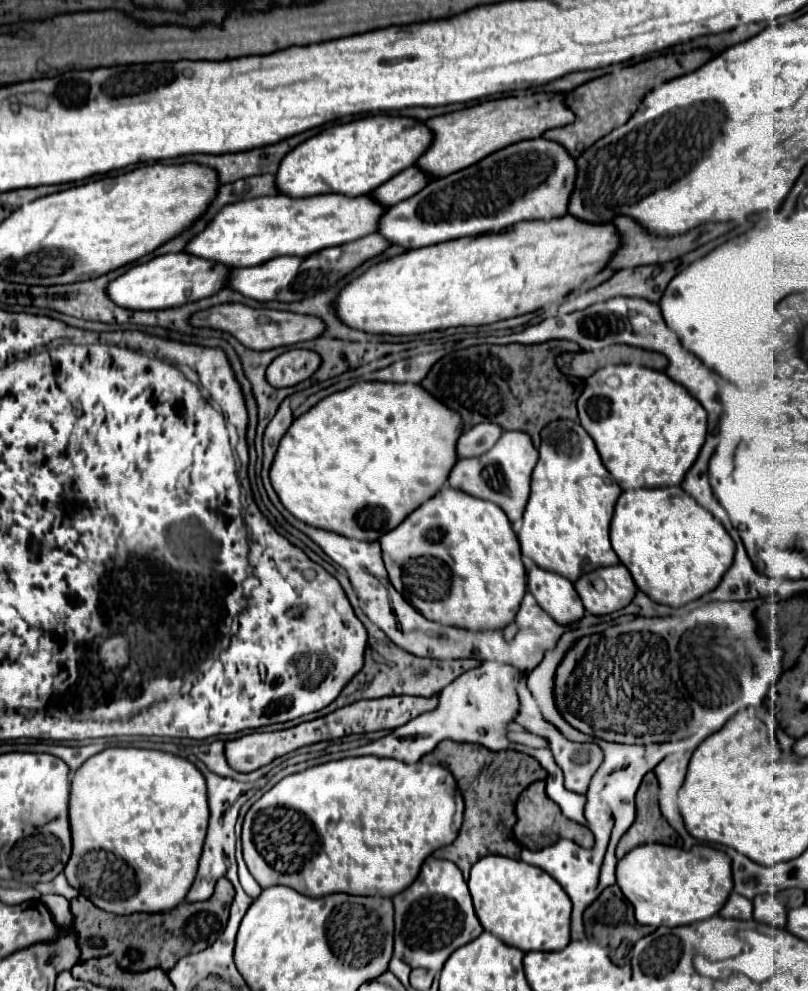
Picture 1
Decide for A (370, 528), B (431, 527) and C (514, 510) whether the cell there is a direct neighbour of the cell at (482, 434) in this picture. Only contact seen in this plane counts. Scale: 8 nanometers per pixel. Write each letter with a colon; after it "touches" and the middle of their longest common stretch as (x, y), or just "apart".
A: touches (455, 446)
B: apart
C: touches (484, 452)

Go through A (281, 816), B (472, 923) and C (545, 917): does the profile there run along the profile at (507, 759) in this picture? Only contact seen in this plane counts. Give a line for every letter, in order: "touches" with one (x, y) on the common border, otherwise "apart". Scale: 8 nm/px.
A: touches (461, 796)
B: touches (454, 863)
C: touches (487, 855)

